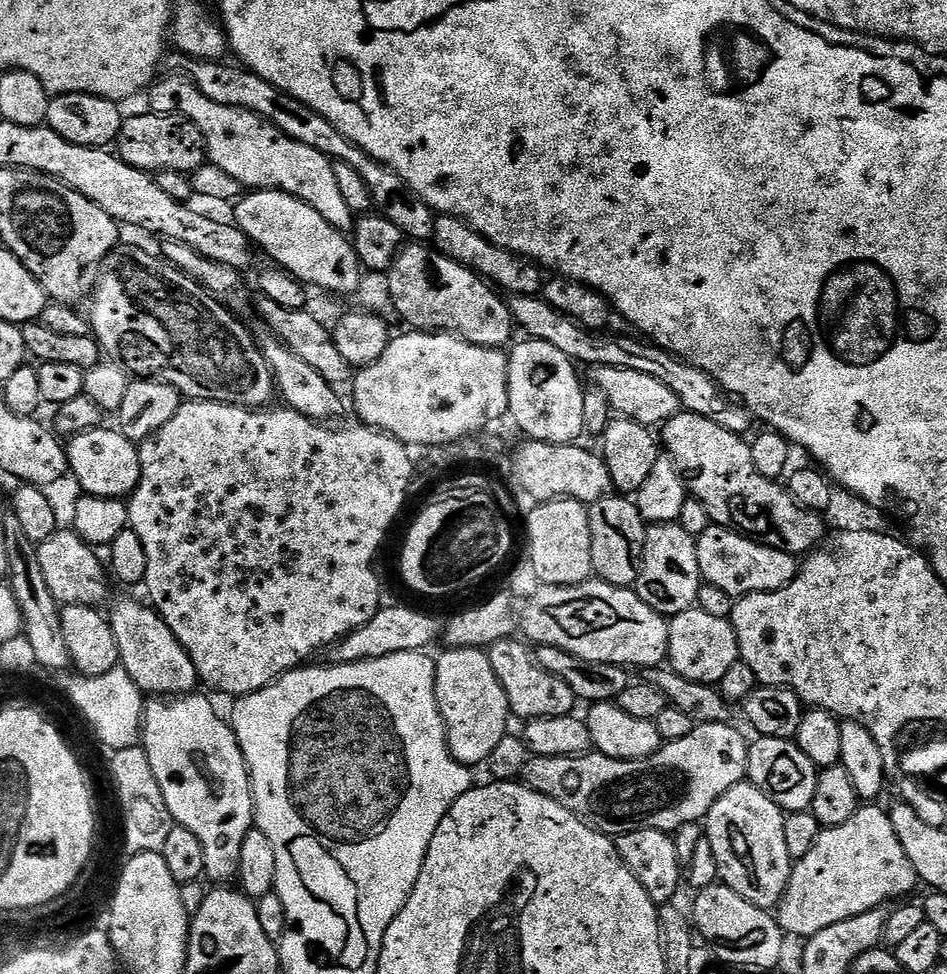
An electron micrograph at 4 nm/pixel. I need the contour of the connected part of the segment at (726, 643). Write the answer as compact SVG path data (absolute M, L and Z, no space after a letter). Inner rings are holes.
M694 607L671 617L668 626L667 663L672 671L690 682L719 685L730 666L740 659L740 643L731 619L714 618L706 610Z

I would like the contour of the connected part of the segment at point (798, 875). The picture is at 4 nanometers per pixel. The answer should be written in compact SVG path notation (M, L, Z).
M862 806L850 818L850 822L842 822L842 826L824 828L818 842L814 842L810 854L806 858L795 861L792 865L792 877L788 889L778 905L780 927L789 937L807 938L818 934L818 930L826 930L826 926L834 926L834 922L846 922L846 918L854 918L858 914L866 914L866 910L887 905L887 900L899 901L915 884L918 877L910 858L906 858L906 850L902 850L902 842L898 842L898 834L894 834L894 826L890 822L888 812L880 806Z

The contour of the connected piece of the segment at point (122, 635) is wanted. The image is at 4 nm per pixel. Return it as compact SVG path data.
M120 600L114 604L111 605L110 623L114 630L114 642L118 642L120 651L119 667L134 678L140 691L156 698L175 698L181 694L195 693L198 677L194 662L190 662L186 650L178 638L174 638L170 626L166 626L159 612L147 603L139 604L136 600Z

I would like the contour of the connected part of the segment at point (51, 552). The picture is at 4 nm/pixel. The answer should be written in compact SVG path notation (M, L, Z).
M57 530L38 546L38 562L42 562L42 574L46 577L46 586L50 586L50 594L54 594L57 605L60 606L81 604L94 608L104 606L104 603L107 605L110 576L105 561L103 564L96 557L99 556L97 549L87 544L76 531L67 531Z

